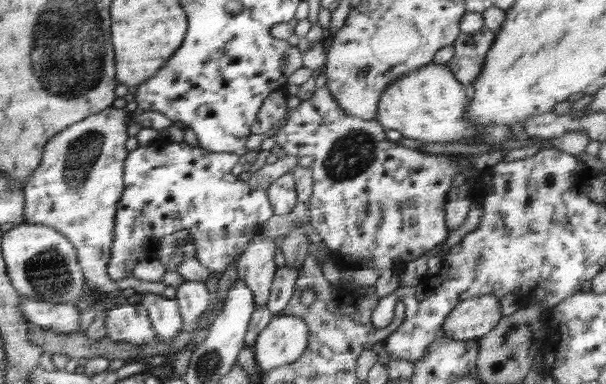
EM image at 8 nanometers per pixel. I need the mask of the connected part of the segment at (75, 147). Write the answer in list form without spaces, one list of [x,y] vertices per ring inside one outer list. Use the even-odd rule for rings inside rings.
[[[112,105],[86,119],[74,123],[64,131],[54,136],[43,151],[41,166],[24,184],[25,222],[30,224],[45,224],[58,229],[76,249],[78,264],[83,270],[86,282],[90,283],[98,293],[120,293],[128,288],[142,290],[142,280],[124,278],[114,280],[110,274],[111,247],[114,240],[115,216],[120,202],[124,183],[124,160],[126,160],[126,108],[118,109]]]

